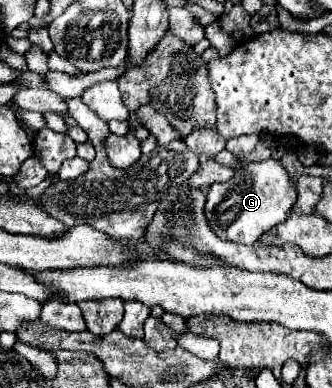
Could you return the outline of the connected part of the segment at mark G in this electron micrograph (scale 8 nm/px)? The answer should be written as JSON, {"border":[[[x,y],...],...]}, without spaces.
{"border":[[[268,159],[262,163],[246,163],[242,165],[242,169],[238,169],[238,173],[234,173],[230,181],[214,183],[208,189],[204,215],[208,217],[210,229],[218,233],[220,239],[254,245],[266,229],[282,223],[288,217],[294,201],[296,189],[288,179],[286,169],[280,161]]]}

